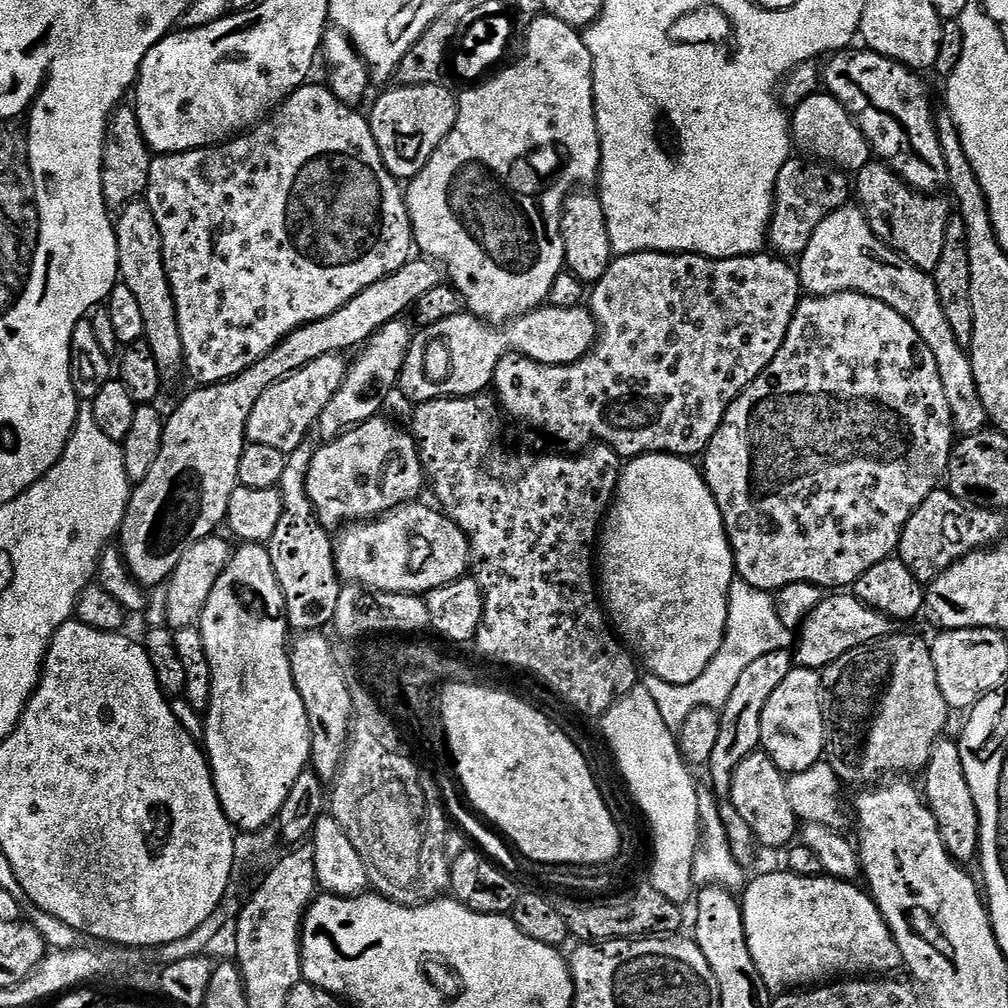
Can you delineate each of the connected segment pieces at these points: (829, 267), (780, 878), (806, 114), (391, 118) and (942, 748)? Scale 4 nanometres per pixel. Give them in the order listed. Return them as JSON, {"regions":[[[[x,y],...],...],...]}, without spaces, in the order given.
{"regions":[[[[849,202],[843,208],[834,210],[822,223],[818,230],[810,238],[810,246],[798,257],[798,271],[800,274],[801,289],[810,296],[829,296],[835,292],[857,292],[866,294],[870,298],[878,298],[878,302],[886,302],[930,346],[930,354],[934,354],[934,362],[938,362],[938,374],[942,378],[942,390],[946,390],[946,402],[950,402],[950,414],[952,415],[952,427],[957,433],[983,432],[989,427],[990,421],[986,414],[986,406],[982,406],[982,398],[978,396],[978,386],[974,382],[974,370],[972,369],[971,355],[966,351],[965,345],[954,334],[946,314],[942,310],[942,302],[938,298],[935,279],[929,273],[923,272],[918,266],[914,266],[905,256],[895,252],[886,242],[882,242],[874,234],[870,222],[864,216],[864,209],[855,203]]],[[[781,870],[781,872],[770,872],[754,877],[747,883],[742,892],[742,907],[744,912],[746,942],[749,944],[750,958],[754,960],[758,974],[765,983],[768,991],[772,994],[787,994],[793,990],[804,990],[809,986],[820,986],[825,982],[835,981],[837,978],[856,978],[861,974],[892,974],[897,967],[903,965],[904,959],[898,950],[898,942],[893,938],[888,929],[888,923],[882,918],[878,906],[872,901],[871,895],[865,890],[856,887],[851,881],[836,880],[829,876],[800,876],[793,872]]],[[[827,94],[812,95],[800,105],[798,105],[790,116],[790,127],[792,138],[797,149],[817,161],[833,165],[849,174],[859,172],[862,166],[866,166],[873,159],[874,153],[868,147],[868,140],[862,134],[862,130],[857,126],[852,116],[844,109],[833,96]]],[[[447,83],[427,84],[426,86],[392,86],[376,100],[376,105],[370,111],[370,123],[374,142],[378,142],[378,150],[382,154],[382,162],[391,176],[401,182],[410,182],[430,162],[434,150],[454,130],[454,122],[460,113],[457,93],[448,89]]],[[[941,738],[934,746],[934,750],[928,759],[928,767],[923,769],[924,788],[922,784],[922,795],[928,808],[934,814],[938,822],[938,834],[946,846],[946,850],[952,855],[952,859],[961,866],[977,859],[980,850],[980,819],[974,802],[974,794],[970,794],[970,782],[966,782],[966,770],[962,770],[962,754],[959,743],[955,739]]]]}

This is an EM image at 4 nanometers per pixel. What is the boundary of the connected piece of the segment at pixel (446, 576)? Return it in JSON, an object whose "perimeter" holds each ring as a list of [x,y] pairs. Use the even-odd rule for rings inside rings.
{"perimeter":[[[421,502],[404,504],[393,512],[386,512],[379,518],[353,522],[339,533],[335,541],[336,572],[341,581],[360,584],[373,593],[413,593],[427,594],[435,588],[465,579],[470,568],[468,539],[461,528],[439,507],[427,508]]]}

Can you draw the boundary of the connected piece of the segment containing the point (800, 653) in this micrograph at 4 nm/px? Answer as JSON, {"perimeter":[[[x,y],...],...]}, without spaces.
{"perimeter":[[[828,594],[800,625],[794,640],[794,660],[801,668],[823,670],[842,658],[842,654],[873,640],[885,640],[893,632],[893,621],[886,614],[868,608],[856,595]]]}

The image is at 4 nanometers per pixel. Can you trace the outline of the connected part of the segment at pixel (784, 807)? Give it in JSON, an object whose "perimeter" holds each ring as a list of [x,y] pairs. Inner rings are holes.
{"perimeter":[[[764,751],[752,752],[750,758],[746,758],[746,762],[742,762],[742,766],[734,770],[731,800],[731,811],[740,814],[743,821],[750,826],[755,843],[761,849],[764,847],[784,850],[797,839],[798,819],[790,806],[785,773],[780,772],[778,766],[774,766],[774,762]]]}

